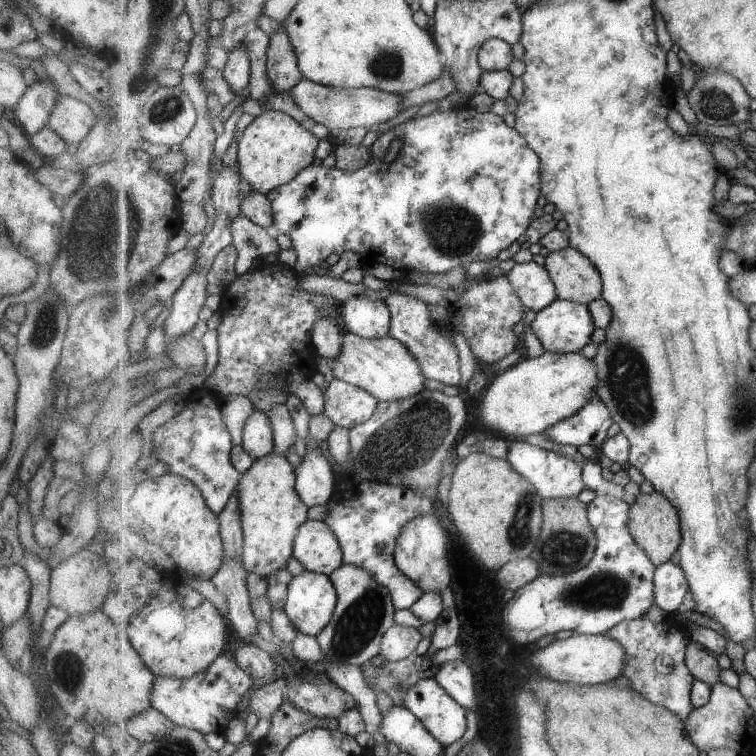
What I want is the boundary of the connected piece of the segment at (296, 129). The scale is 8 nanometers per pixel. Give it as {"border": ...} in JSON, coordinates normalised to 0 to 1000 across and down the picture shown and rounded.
{"border":[[[356,143],[328,164],[316,184],[317,233],[337,253],[349,258],[385,241],[398,226],[411,220],[417,214],[417,198],[423,185],[403,164],[378,148]]]}

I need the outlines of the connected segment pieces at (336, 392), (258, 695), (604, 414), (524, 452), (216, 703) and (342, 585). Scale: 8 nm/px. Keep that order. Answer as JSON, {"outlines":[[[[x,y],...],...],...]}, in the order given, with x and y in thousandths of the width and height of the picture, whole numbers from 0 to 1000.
{"outlines":[[[[448,499],[439,501],[429,525],[431,529],[429,546],[444,562],[462,569],[488,556],[503,534],[503,529],[485,516]]],[[[365,899],[343,909],[331,926],[331,939],[340,950],[361,950],[372,937],[380,918],[380,907],[374,899]]],[[[786,515],[782,529],[763,548],[742,556],[718,574],[739,587],[755,587],[762,593],[771,589],[796,593],[804,582],[803,569],[811,560],[807,541]]],[[[692,581],[673,583],[671,608],[710,646],[720,660],[725,659],[763,659],[765,653],[775,646],[771,636],[772,610],[759,606],[754,608],[737,598],[724,597],[713,590],[700,587]]],[[[295,862],[279,882],[249,898],[206,896],[201,913],[202,935],[208,935],[231,958],[262,966],[269,971],[295,971],[303,956],[316,947],[315,931],[321,919],[335,907],[333,894],[327,892],[306,864]]],[[[455,743],[437,763],[447,783],[447,798],[438,823],[417,841],[425,865],[438,878],[488,878],[504,862],[507,840],[524,824],[525,804],[516,780],[484,751],[467,745]]]]}

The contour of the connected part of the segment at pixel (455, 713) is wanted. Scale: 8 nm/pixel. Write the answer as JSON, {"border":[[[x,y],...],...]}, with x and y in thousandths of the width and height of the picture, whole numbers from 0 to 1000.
{"border":[[[560,898],[533,915],[538,935],[587,987],[604,981],[618,966],[618,939],[578,898]]]}

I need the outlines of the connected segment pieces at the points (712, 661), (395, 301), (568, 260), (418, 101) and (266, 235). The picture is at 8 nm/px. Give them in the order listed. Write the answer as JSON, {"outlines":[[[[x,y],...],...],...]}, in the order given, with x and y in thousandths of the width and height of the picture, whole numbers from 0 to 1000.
{"outlines":[[[[911,848],[907,861],[907,878],[921,901],[935,902],[940,909],[954,899],[951,873],[921,848]]],[[[515,389],[509,396],[519,413],[519,433],[516,444],[534,452],[553,474],[561,496],[593,509],[606,509],[610,505],[610,476],[607,463],[577,433],[578,426],[567,421],[567,405],[560,397],[536,389]]],[[[761,328],[724,336],[721,354],[735,376],[738,394],[776,403],[796,394],[799,370],[792,357]]],[[[597,94],[590,97],[590,101],[581,102],[578,106],[570,107],[558,115],[552,115],[546,120],[534,123],[534,140],[532,146],[544,140],[553,140],[556,143],[562,135],[586,132],[602,120],[604,110],[599,103],[599,97]]],[[[319,283],[307,294],[308,323],[316,332],[312,361],[324,362],[332,357],[335,347],[354,336],[366,337],[372,331],[369,320],[351,300],[341,298]]]]}

